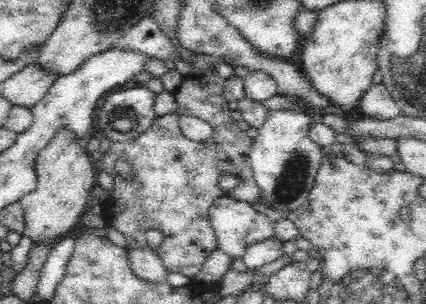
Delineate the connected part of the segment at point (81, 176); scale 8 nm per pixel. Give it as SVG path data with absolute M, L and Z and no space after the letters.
M60 129L52 138L52 141L36 156L36 188L19 200L25 215L25 231L23 234L31 238L33 242L47 238L54 244L60 237L66 237L66 234L78 224L78 220L81 220L89 209L92 202L90 192L96 185L98 171L92 167L91 156L79 145L79 139L81 138L74 137L74 134L70 133L68 129Z

